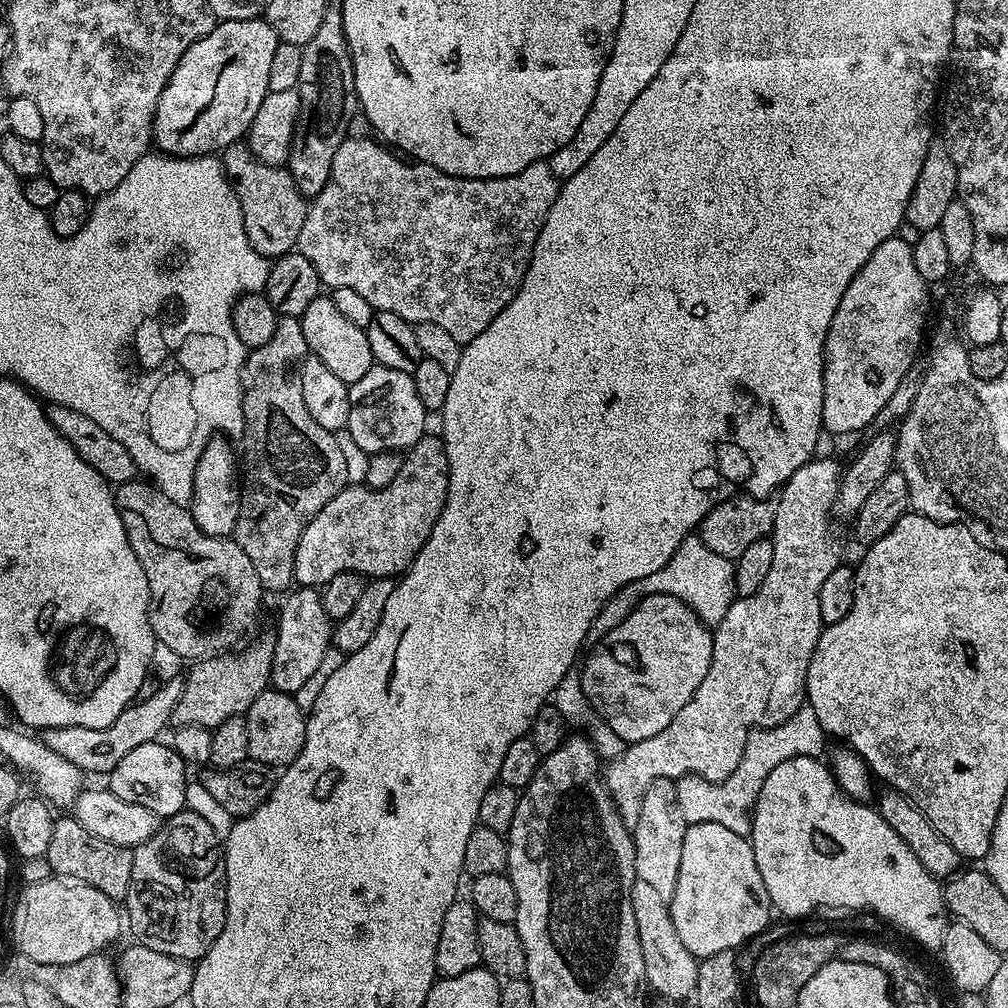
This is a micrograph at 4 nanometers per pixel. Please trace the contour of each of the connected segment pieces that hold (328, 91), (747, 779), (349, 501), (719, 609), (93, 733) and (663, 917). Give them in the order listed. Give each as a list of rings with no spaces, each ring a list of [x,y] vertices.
[[[339,7],[328,8],[322,26],[314,34],[314,38],[303,45],[303,50],[302,74],[298,85],[300,122],[296,125],[296,137],[286,167],[300,193],[306,198],[315,198],[326,186],[334,154],[338,154],[338,146],[349,139],[348,127],[358,115],[354,66],[352,55],[348,52]]]
[[[807,706],[799,708],[790,719],[778,726],[753,730],[748,736],[742,762],[738,762],[738,770],[734,770],[734,774],[730,774],[724,783],[711,784],[700,776],[680,777],[676,781],[678,806],[682,806],[682,814],[689,825],[718,822],[718,826],[726,826],[726,830],[734,830],[734,834],[751,837],[752,812],[756,809],[762,782],[766,782],[770,770],[774,770],[774,766],[782,766],[782,762],[790,758],[823,757],[824,743],[826,737],[818,722],[818,714],[814,714],[814,710]]]
[[[426,434],[413,446],[407,449],[402,470],[398,470],[398,478],[385,488],[369,488],[356,482],[346,486],[320,513],[302,530],[302,538],[298,538],[298,550],[294,554],[294,580],[297,585],[316,588],[334,574],[358,572],[365,578],[396,578],[407,572],[414,558],[420,553],[420,547],[426,538],[432,536],[434,526],[444,509],[448,493],[448,459],[446,446],[439,435]]]
[[[699,535],[687,536],[682,546],[678,546],[678,550],[674,552],[674,558],[670,558],[670,562],[662,566],[662,570],[654,570],[654,574],[626,585],[605,602],[590,626],[587,643],[592,646],[599,644],[600,639],[610,634],[614,626],[621,624],[645,596],[654,594],[666,594],[686,602],[686,606],[694,610],[702,623],[715,626],[722,622],[722,618],[726,618],[726,610],[730,610],[732,601],[737,599],[735,563],[727,556],[714,554],[714,550],[710,550]]]
[[[183,679],[165,680],[148,697],[137,699],[129,704],[114,722],[105,728],[91,728],[90,726],[62,726],[61,728],[50,728],[43,733],[44,743],[54,750],[54,754],[62,754],[66,762],[74,762],[78,770],[85,774],[101,772],[107,774],[130,754],[137,746],[146,746],[146,742],[160,740],[163,737],[164,727],[173,723],[172,715],[178,706],[178,698],[182,698],[184,689]]]
[[[636,879],[632,887],[632,905],[634,926],[638,926],[638,942],[642,942],[642,962],[646,962],[649,989],[668,1000],[684,1000],[687,996],[689,999],[696,991],[700,965],[698,957],[690,954],[682,938],[678,938],[678,930],[674,930],[668,901],[662,898],[662,894],[658,894],[658,890]]]

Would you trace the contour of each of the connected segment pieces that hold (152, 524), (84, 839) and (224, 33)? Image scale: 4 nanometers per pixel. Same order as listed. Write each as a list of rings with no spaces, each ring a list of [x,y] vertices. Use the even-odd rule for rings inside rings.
[[[137,478],[130,481],[129,484],[119,485],[115,489],[114,495],[116,498],[116,509],[122,518],[122,526],[126,530],[130,546],[146,574],[146,582],[148,583],[148,621],[157,641],[170,646],[170,650],[174,650],[174,654],[178,654],[186,662],[209,660],[211,656],[219,656],[235,649],[241,643],[239,640],[255,626],[256,619],[260,616],[260,599],[266,596],[266,590],[261,586],[258,578],[258,570],[254,570],[254,562],[250,562],[250,558],[246,558],[246,550],[242,550],[242,546],[238,546],[235,539],[211,536],[203,532],[194,522],[191,511],[185,505],[178,502],[170,502],[170,498],[166,498],[166,494],[162,494],[159,488],[145,482],[143,479]]]
[[[71,815],[55,821],[50,834],[48,861],[57,877],[69,880],[81,880],[94,890],[102,890],[110,899],[123,901],[130,890],[130,870],[132,869],[133,849],[119,848],[110,842],[102,842],[102,838],[94,838],[94,834],[82,830],[82,826]]]
[[[267,19],[222,20],[206,34],[178,62],[174,74],[166,82],[162,98],[156,107],[154,144],[161,153],[170,156],[211,156],[223,153],[231,144],[243,141],[248,127],[254,122],[264,99],[268,97],[270,82],[270,61],[274,50],[281,44],[276,31],[268,25]]]

